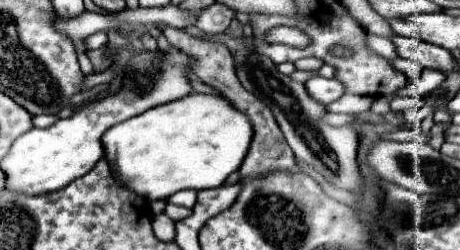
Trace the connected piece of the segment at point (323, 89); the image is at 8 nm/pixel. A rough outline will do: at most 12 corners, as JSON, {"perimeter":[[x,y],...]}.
{"perimeter":[[315,76],[307,82],[319,104],[331,104],[345,94],[335,78]]}

